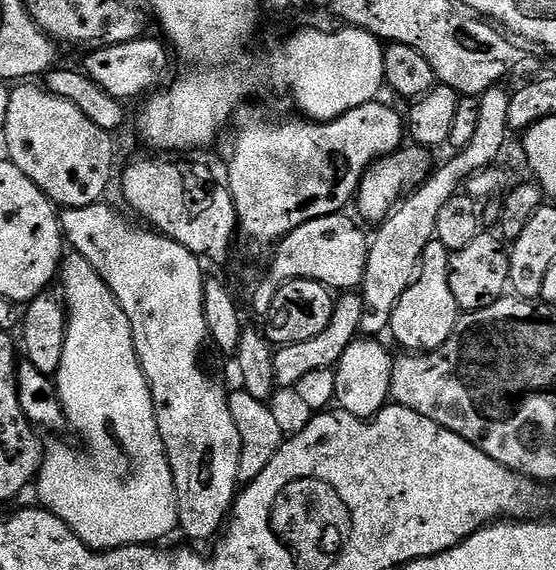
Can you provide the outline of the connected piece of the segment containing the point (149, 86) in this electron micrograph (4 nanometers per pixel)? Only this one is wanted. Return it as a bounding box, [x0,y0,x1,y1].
[81,36,173,100]

